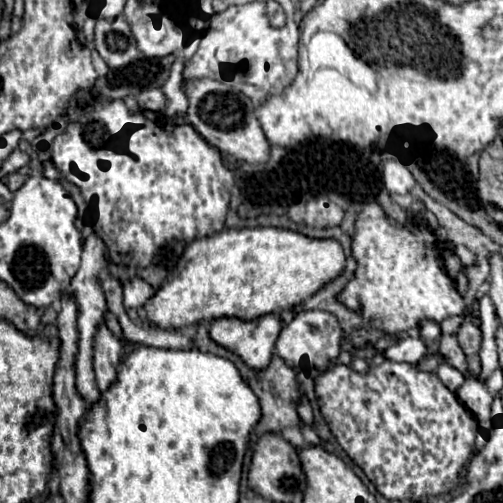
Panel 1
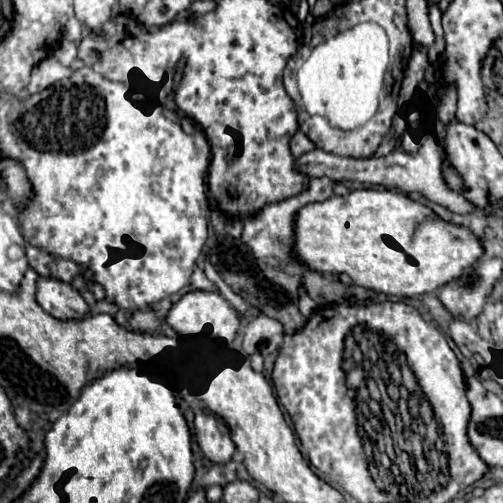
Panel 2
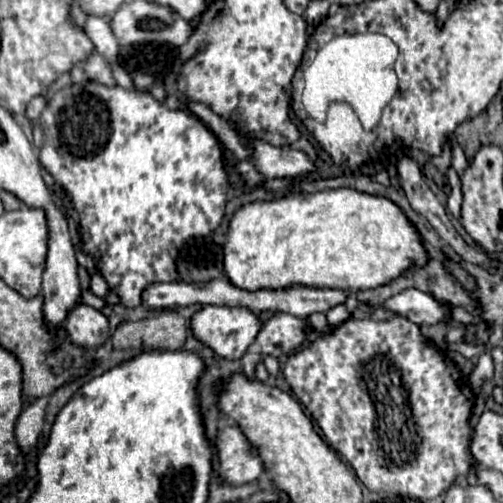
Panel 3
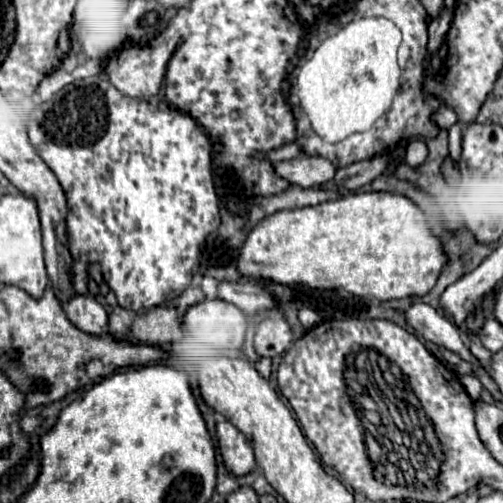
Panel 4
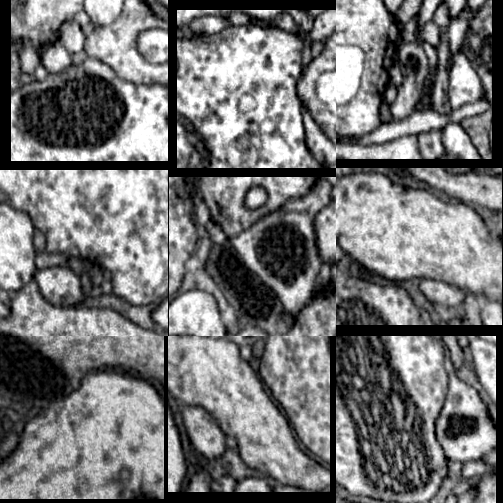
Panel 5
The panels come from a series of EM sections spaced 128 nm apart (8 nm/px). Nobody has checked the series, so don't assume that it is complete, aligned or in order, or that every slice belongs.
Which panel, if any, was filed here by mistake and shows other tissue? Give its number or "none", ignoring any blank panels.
none

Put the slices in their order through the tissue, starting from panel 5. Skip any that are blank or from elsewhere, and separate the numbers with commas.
5, 2, 4, 3, 1

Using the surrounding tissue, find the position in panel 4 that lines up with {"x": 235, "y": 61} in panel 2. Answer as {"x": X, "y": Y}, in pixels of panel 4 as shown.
{"x": 229, "y": 60}

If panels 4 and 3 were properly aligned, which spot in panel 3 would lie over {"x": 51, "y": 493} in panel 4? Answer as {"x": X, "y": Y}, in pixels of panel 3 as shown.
{"x": 39, "y": 500}

